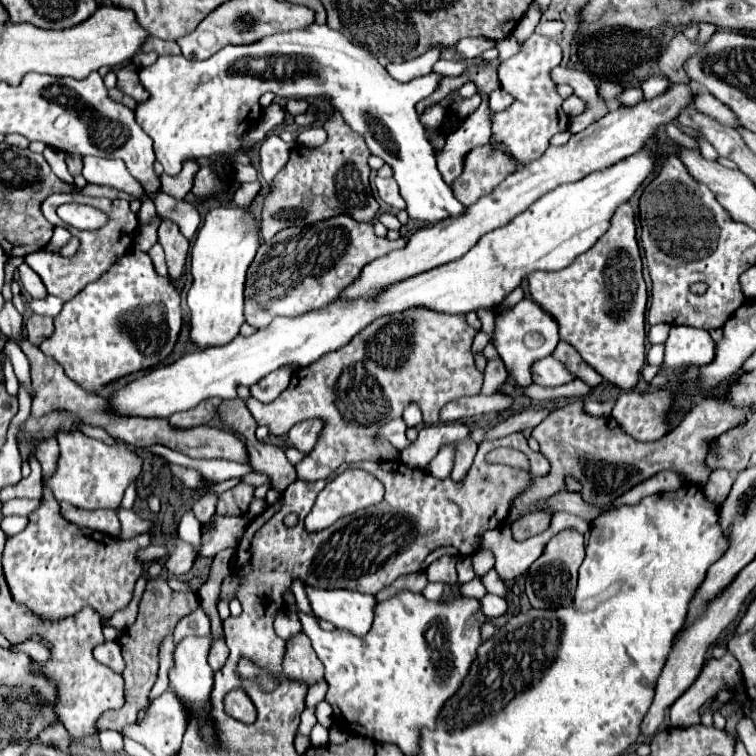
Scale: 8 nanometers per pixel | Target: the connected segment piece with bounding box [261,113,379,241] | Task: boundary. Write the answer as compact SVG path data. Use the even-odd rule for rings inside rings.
M333 113L331 119L325 121L323 129L329 133L327 143L323 143L321 147L303 147L303 145L295 145L291 149L291 157L287 161L287 165L275 175L271 189L263 201L263 213L261 213L261 237L263 241L273 239L281 229L287 227L303 227L303 225L311 225L335 215L351 215L357 221L363 223L371 223L379 211L379 203L375 201L373 193L371 193L371 185L369 185L369 165L367 165L367 157L371 155L365 141L355 135L351 131L351 127L347 127L347 123L341 119L340 113Z

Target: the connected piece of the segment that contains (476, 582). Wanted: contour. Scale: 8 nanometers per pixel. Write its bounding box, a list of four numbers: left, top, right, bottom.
[460,577,487,600]

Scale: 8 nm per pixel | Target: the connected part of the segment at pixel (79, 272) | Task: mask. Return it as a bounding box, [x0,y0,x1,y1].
[25,193,139,301]

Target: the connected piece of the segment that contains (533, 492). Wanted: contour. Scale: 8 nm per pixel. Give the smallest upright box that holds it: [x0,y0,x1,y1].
[505,399,745,525]

